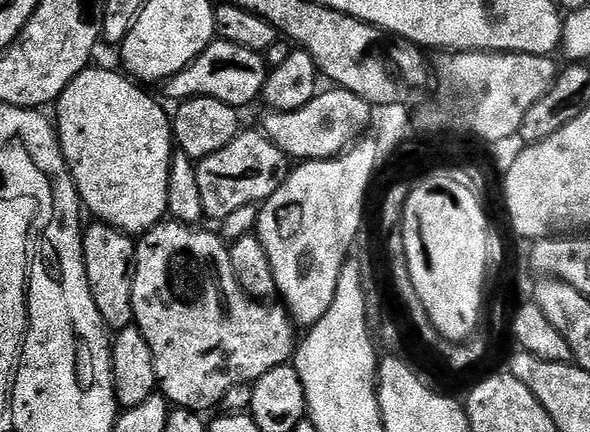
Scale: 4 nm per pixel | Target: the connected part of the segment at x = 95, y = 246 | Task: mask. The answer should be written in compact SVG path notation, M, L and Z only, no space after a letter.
M92 222L89 228L87 225L83 234L86 278L90 282L90 294L94 294L94 306L98 306L98 314L102 314L104 319L104 327L109 330L133 327L132 295L137 241L128 233L99 222Z

